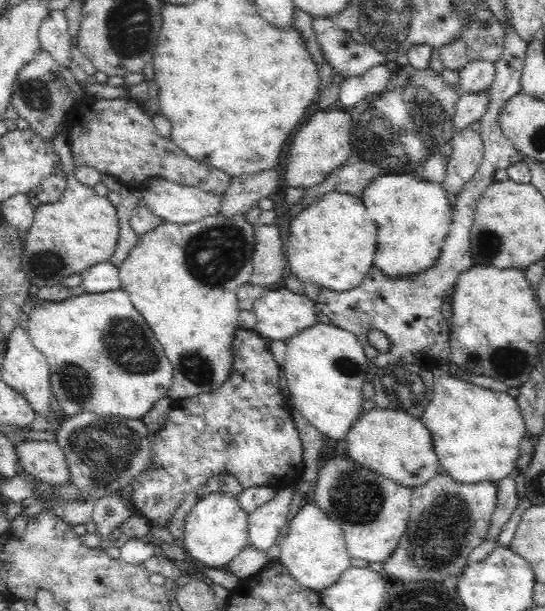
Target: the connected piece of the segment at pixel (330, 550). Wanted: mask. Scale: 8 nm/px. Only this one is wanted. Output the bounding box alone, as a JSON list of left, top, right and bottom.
[279,498,351,592]

